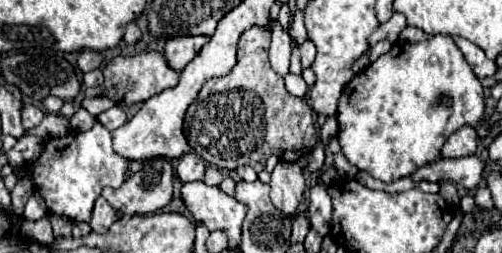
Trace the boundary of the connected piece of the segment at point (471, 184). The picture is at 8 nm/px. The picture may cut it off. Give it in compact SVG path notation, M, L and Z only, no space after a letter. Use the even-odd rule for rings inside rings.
M476 155L464 159L440 159L432 165L420 167L412 181L454 181L464 185L466 189L474 189L480 185L484 175L484 161Z

